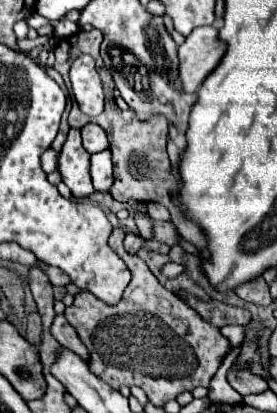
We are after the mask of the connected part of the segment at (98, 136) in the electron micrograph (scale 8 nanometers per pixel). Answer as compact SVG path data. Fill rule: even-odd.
M87 123L81 129L81 137L83 137L83 147L85 147L87 153L97 153L97 151L103 151L103 149L109 149L105 131L95 123Z

